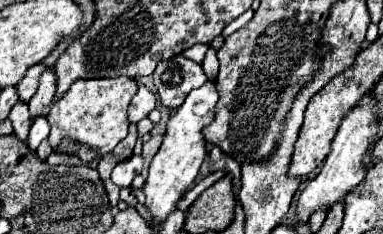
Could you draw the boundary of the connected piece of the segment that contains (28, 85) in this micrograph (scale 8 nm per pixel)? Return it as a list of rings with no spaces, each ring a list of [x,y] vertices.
[[[34,64],[28,72],[26,72],[26,76],[16,84],[16,88],[18,88],[18,96],[20,96],[20,100],[30,100],[34,94],[36,94],[36,86],[38,86],[38,80],[40,80],[40,74],[44,74],[44,70],[48,70],[48,66],[46,64]]]

